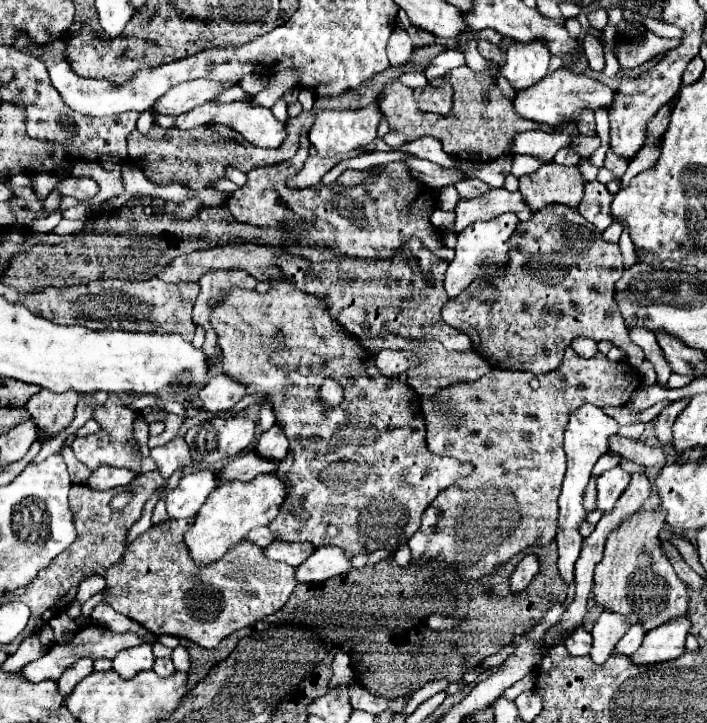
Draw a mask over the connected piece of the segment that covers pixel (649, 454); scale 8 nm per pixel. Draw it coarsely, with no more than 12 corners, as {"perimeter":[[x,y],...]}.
{"perimeter":[[618,434],[610,450],[640,466],[660,472],[666,466],[662,448],[650,448]]}

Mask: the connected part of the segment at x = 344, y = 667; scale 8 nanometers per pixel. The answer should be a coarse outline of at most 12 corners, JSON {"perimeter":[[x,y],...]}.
{"perimeter":[[336,654],[328,690],[352,682],[348,654]]}

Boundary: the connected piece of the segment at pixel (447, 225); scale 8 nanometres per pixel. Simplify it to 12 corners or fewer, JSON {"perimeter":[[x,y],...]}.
{"perimeter":[[438,210],[432,214],[432,224],[442,232],[452,232],[456,212]]}

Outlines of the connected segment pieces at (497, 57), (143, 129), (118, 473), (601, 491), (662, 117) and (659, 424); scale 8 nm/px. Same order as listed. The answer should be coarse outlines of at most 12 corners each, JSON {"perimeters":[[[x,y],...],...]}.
{"perimeters":[[[480,42],[480,54],[486,60],[502,64],[502,50],[496,44]],[[150,110],[141,113],[136,127],[146,135],[154,123]],[[102,465],[85,484],[107,490],[128,485],[131,470]],[[620,466],[598,478],[598,510],[610,512],[628,488]],[[664,106],[648,124],[646,144],[664,136],[670,124],[670,108]],[[690,398],[670,402],[654,420],[654,434],[672,444],[672,424]]]}

